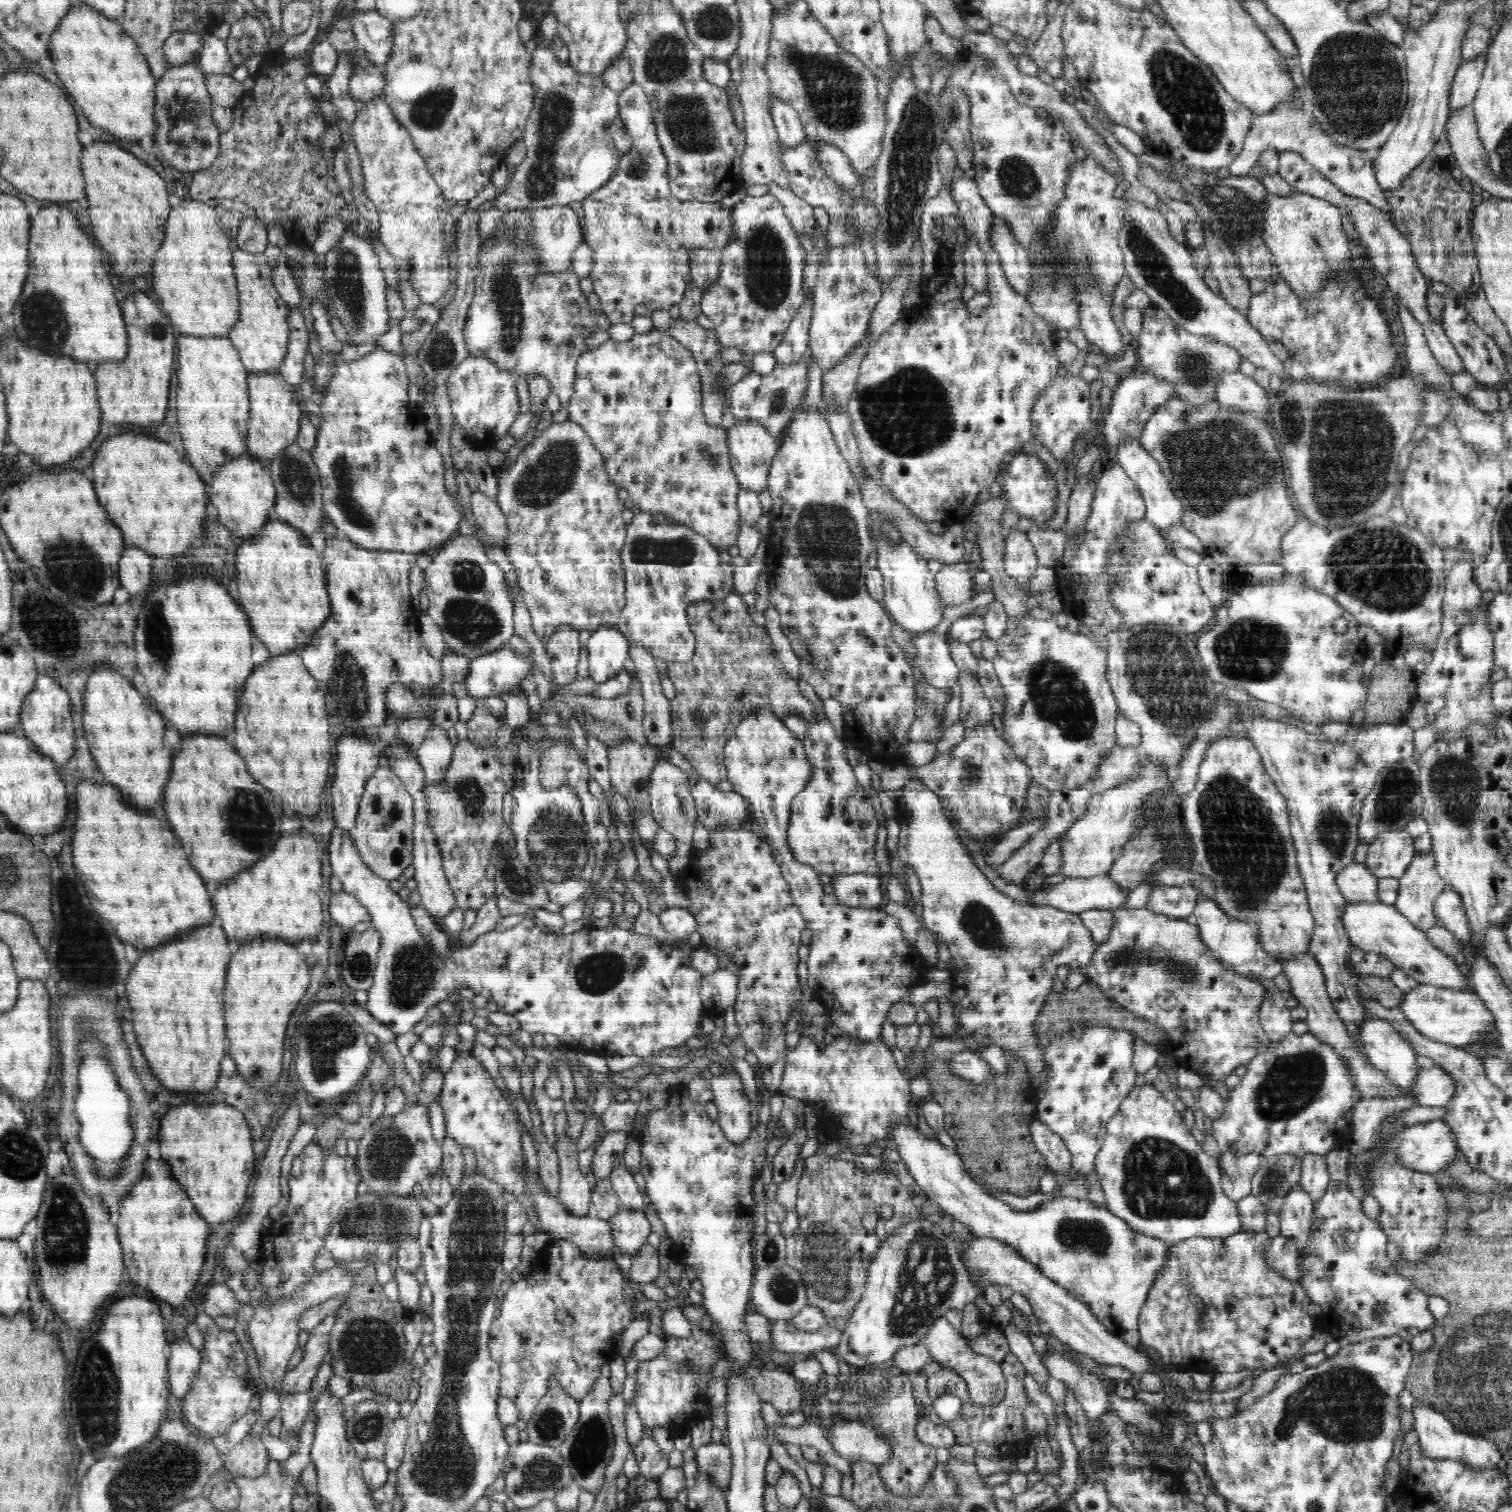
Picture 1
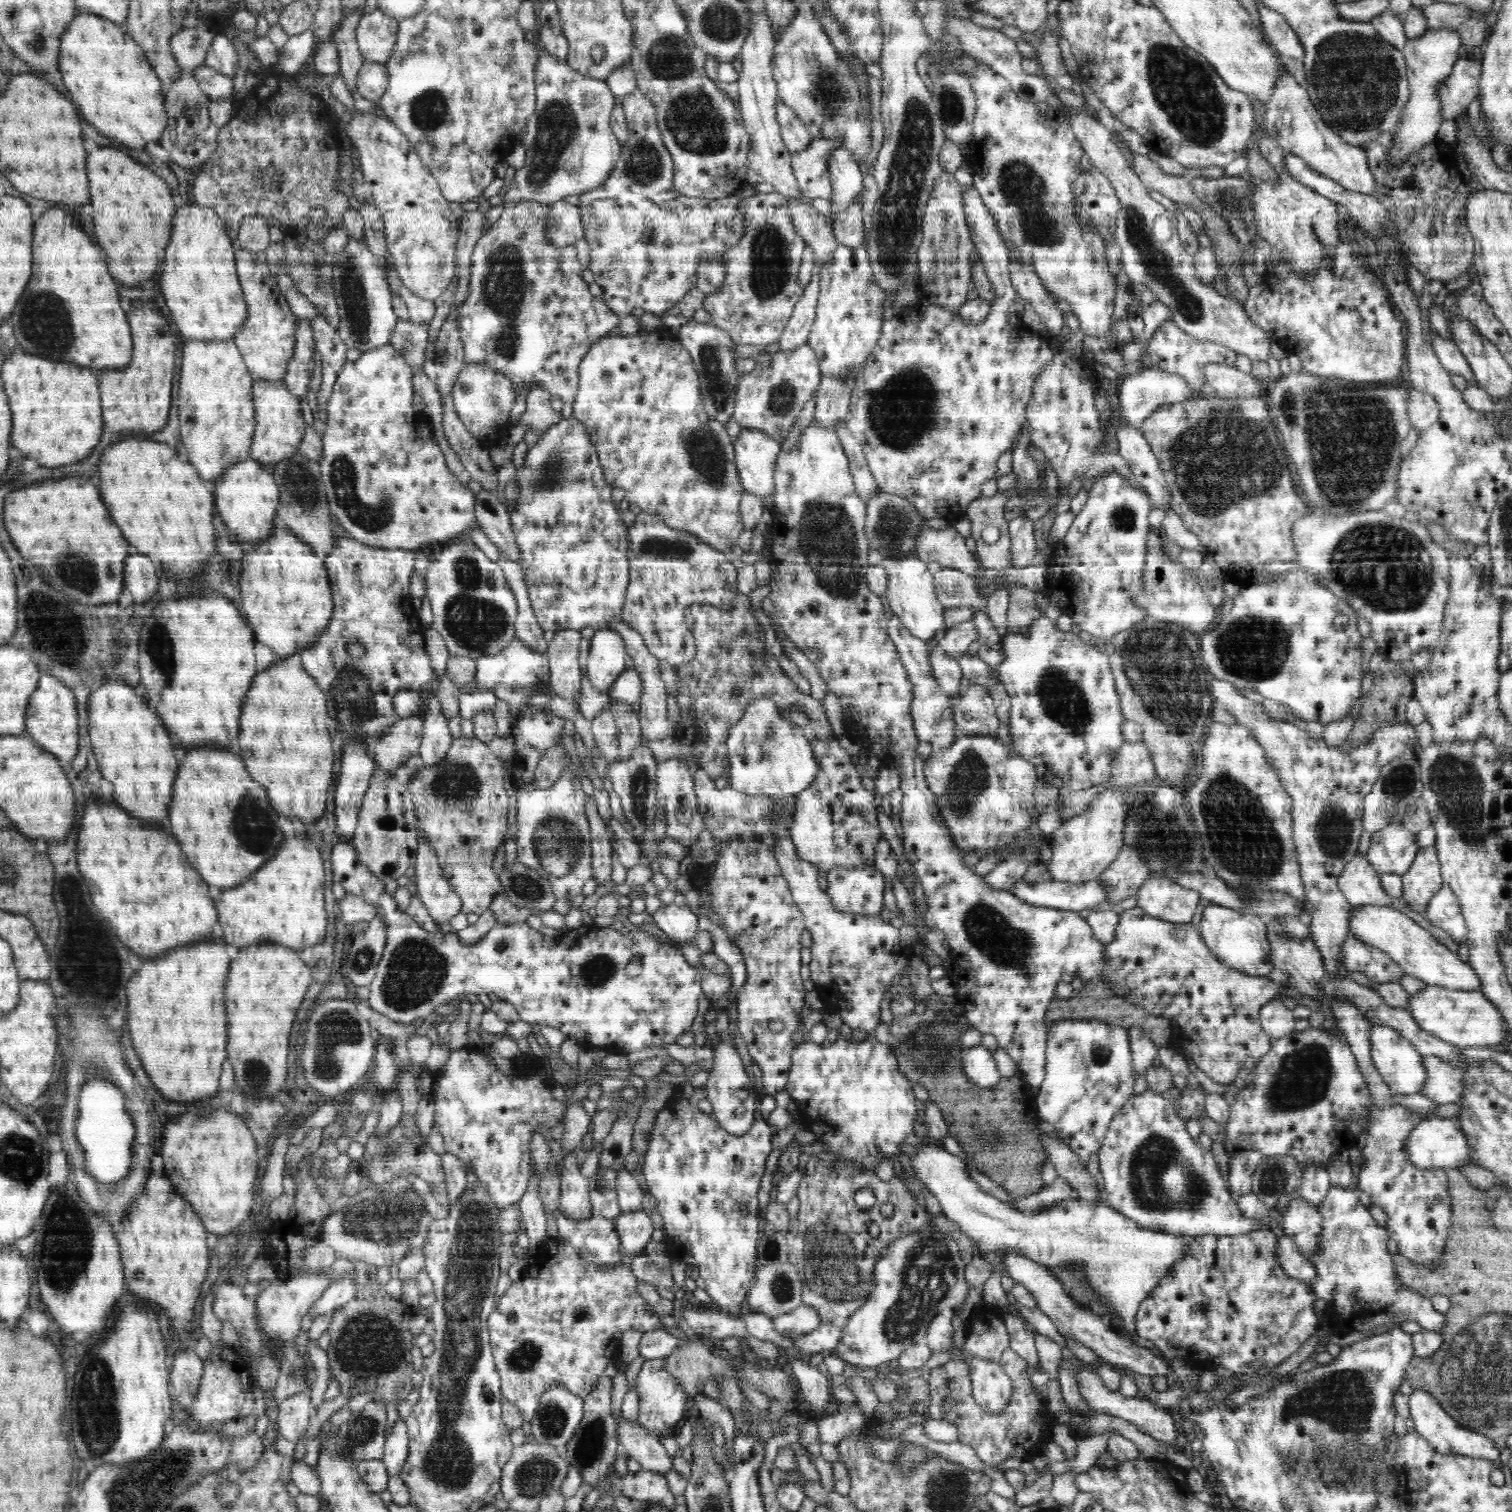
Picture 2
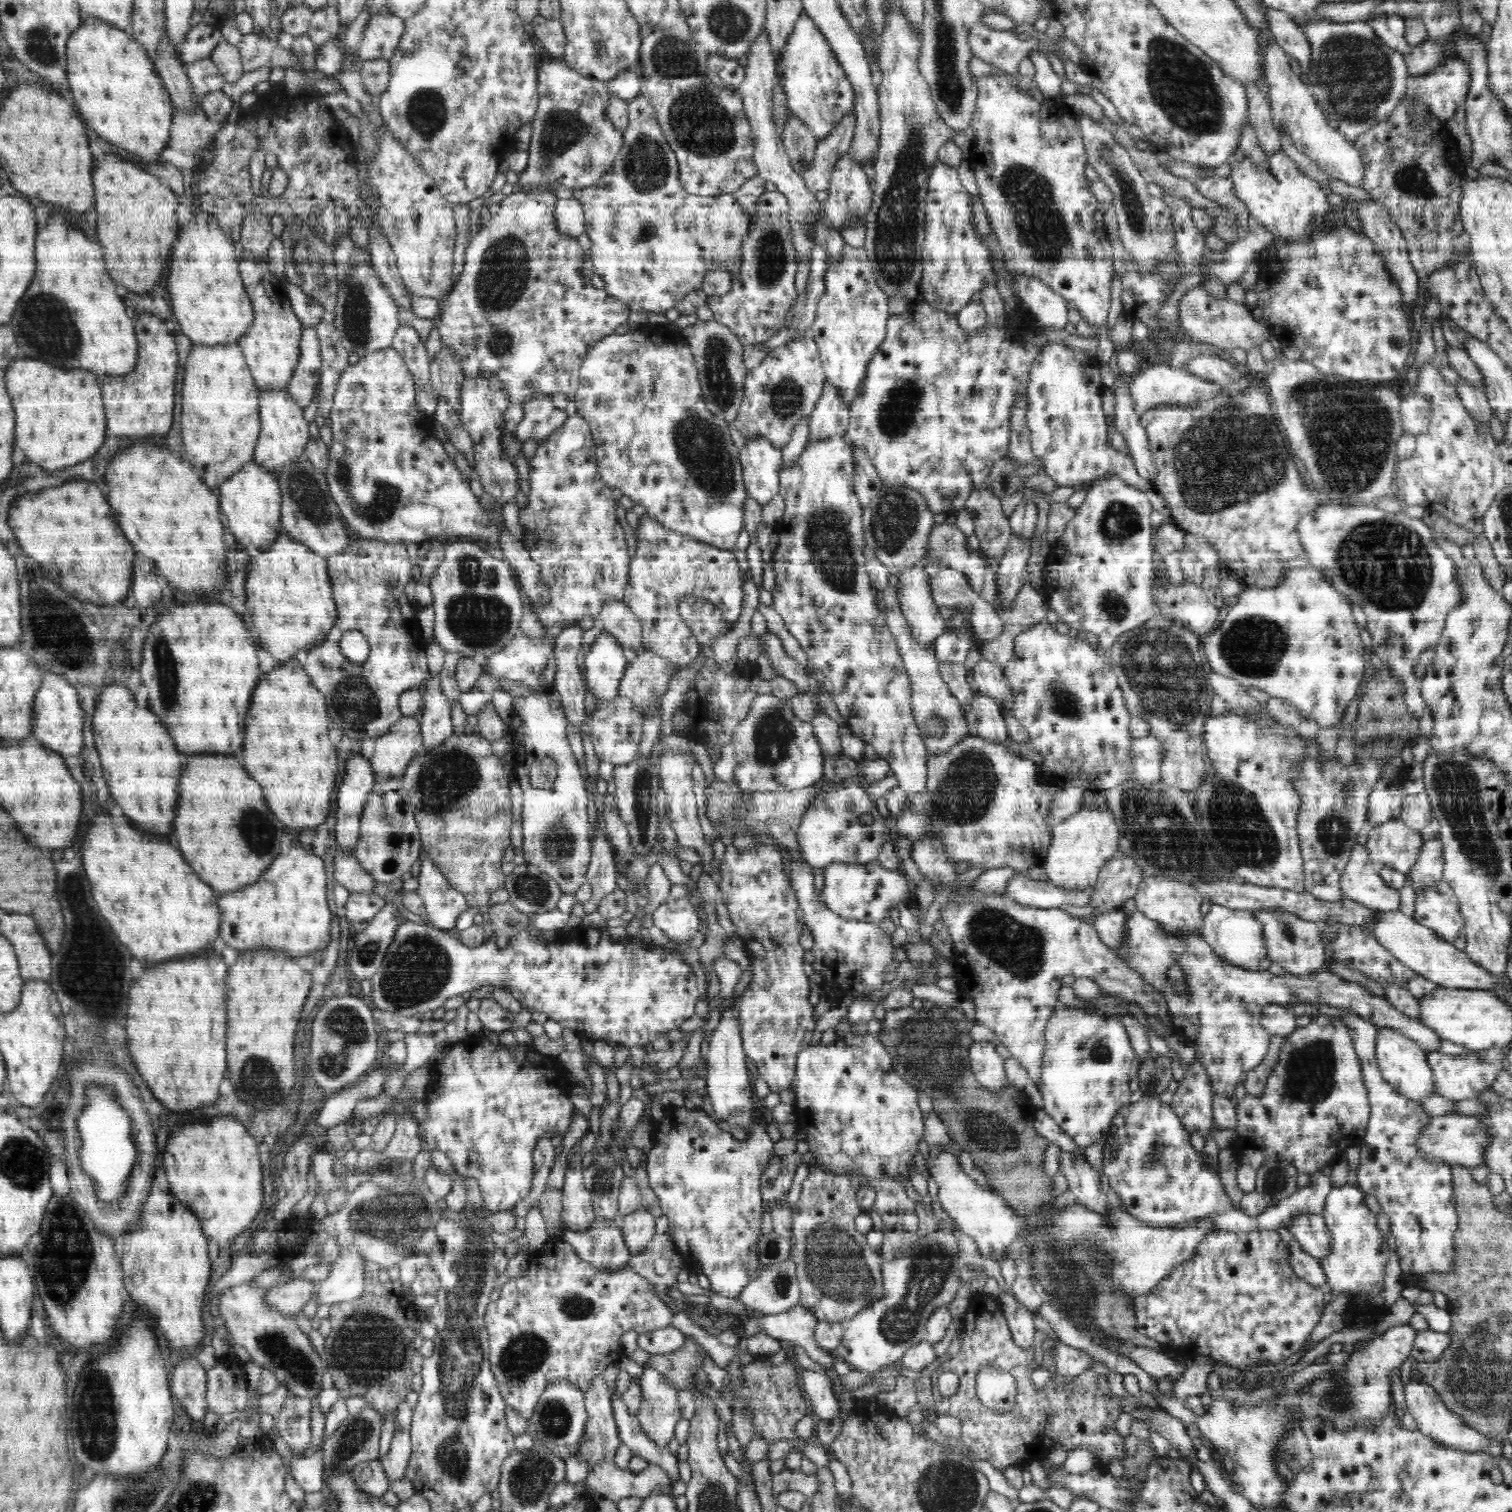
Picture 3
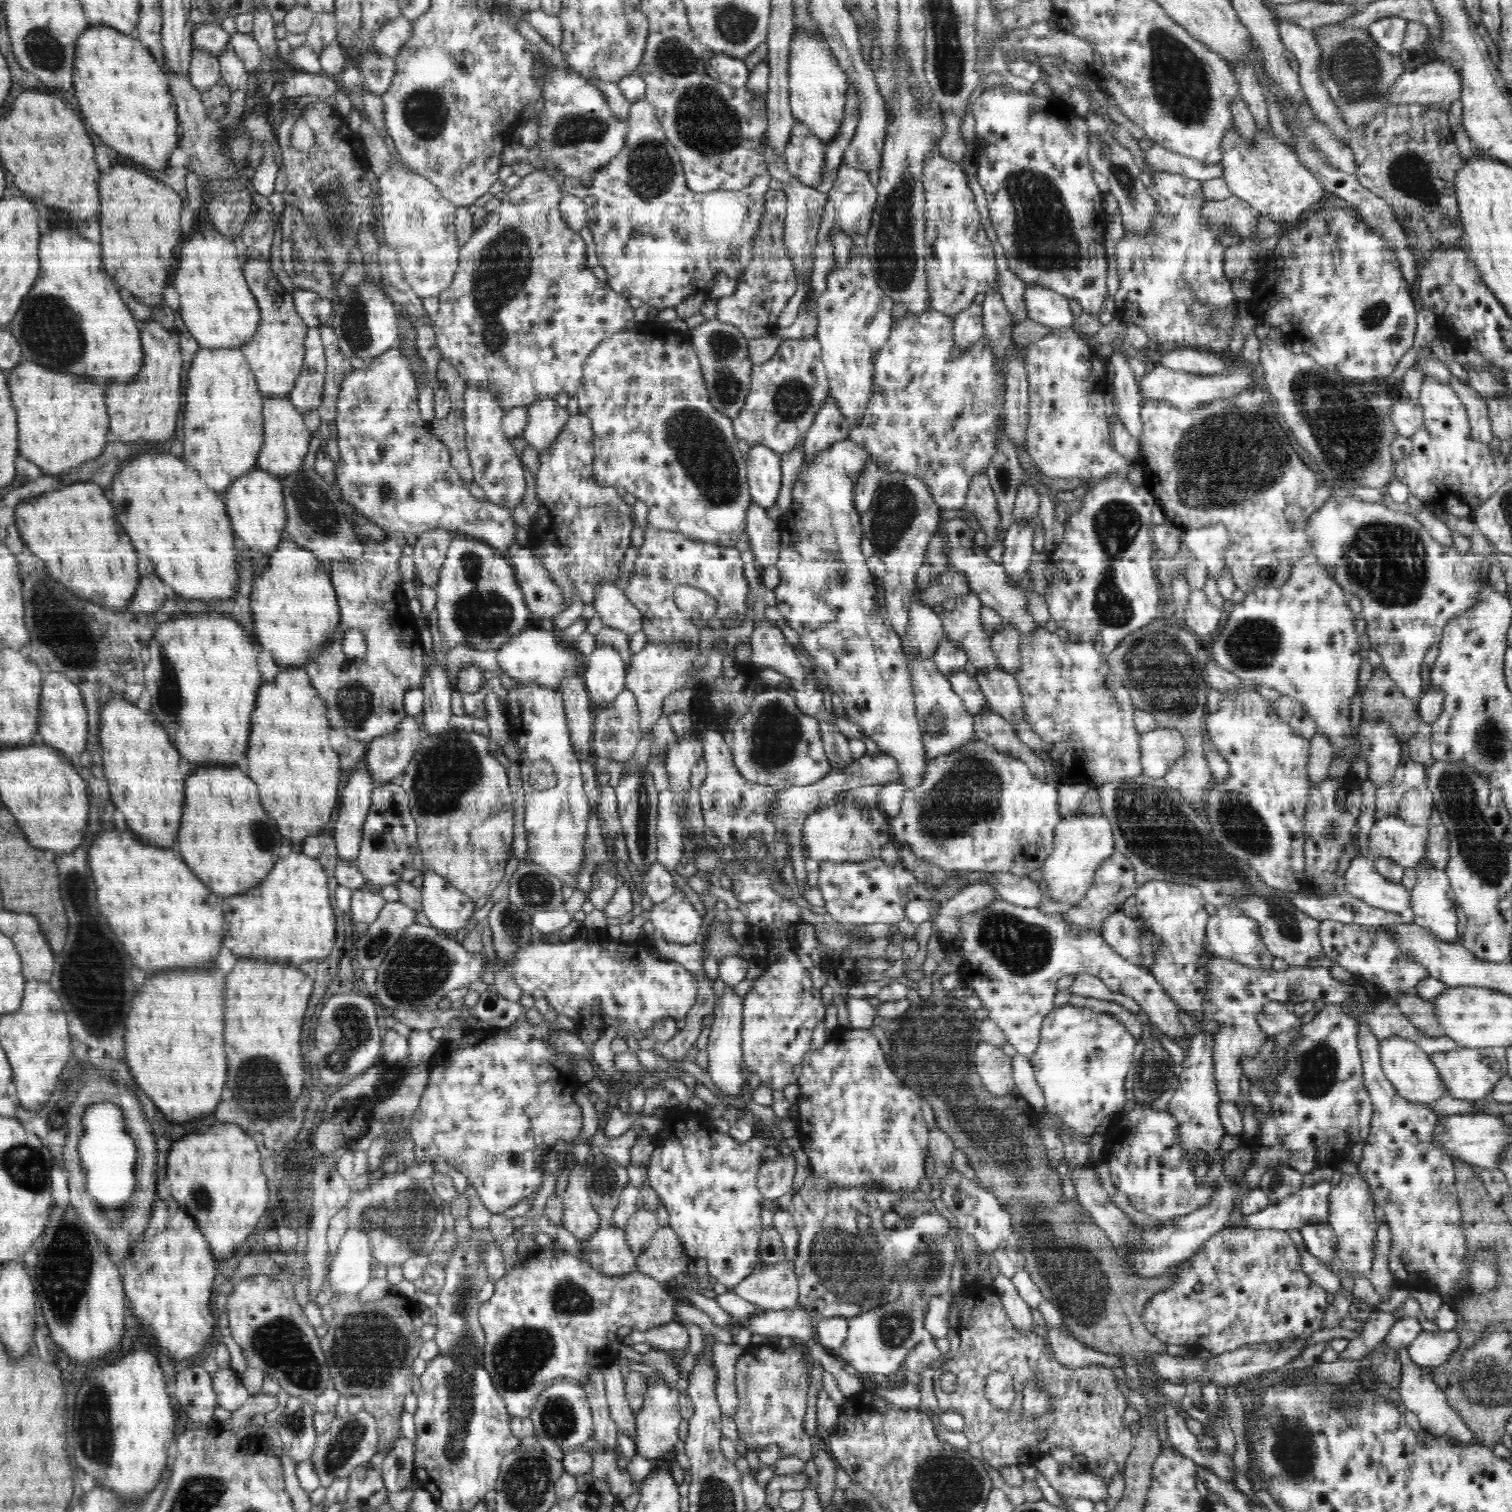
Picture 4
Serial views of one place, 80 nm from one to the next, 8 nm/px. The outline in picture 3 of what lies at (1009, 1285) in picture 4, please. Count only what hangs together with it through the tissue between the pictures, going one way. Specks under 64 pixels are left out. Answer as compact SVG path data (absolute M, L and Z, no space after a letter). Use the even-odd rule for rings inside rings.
M1009 1288L1007 1291L1001 1290L996 1301L1004 1312L1007 1325L1014 1339L1013 1343L1022 1350L1028 1350L1028 1348L1033 1348L1034 1334L1038 1332L1034 1327L1034 1315L1028 1312L1028 1308L1015 1296L1008 1294L1010 1293Z

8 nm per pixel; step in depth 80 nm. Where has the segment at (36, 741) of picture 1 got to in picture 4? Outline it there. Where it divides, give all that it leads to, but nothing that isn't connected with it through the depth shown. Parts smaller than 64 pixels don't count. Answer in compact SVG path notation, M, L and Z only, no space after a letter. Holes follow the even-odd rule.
M49 671L43 677L41 701L39 702L39 742L50 745L62 752L62 754L80 754L87 746L88 719L87 710L83 703L83 694L70 682L64 674Z

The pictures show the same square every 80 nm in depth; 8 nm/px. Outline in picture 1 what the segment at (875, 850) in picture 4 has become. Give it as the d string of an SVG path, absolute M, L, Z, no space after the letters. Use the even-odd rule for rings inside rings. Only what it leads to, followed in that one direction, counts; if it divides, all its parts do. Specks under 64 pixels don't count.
M804 679L798 682L802 694L811 700L815 712L815 721L809 723L807 736L801 741L804 745L806 760L811 764L811 777L808 779L804 790L801 790L792 801L791 815L787 828L787 841L792 851L794 860L802 864L809 864L820 874L832 877L834 874L878 874L878 863L876 860L876 840L879 821L876 818L876 810L872 808L872 797L856 780L854 767L848 763L846 748L836 734L834 725L828 721L824 713L824 703L820 699L812 685Z

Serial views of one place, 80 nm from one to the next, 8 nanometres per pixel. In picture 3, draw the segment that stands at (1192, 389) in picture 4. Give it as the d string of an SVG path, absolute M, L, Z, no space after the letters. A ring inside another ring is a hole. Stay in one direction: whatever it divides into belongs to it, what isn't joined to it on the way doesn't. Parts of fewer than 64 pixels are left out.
M1150 365L1141 369L1138 374L1129 377L1128 394L1131 396L1135 406L1136 414L1140 418L1141 414L1160 404L1172 404L1185 407L1188 405L1207 401L1218 393L1226 392L1226 388L1221 388L1213 382L1208 382L1202 377L1193 375L1185 370L1176 370L1168 365Z

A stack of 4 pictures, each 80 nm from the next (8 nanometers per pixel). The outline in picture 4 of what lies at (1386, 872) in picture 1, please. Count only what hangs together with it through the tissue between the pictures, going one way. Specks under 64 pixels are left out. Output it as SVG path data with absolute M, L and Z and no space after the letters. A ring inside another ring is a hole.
M1398 814L1375 821L1369 833L1369 855L1389 858L1402 868L1415 868L1427 848L1429 828L1414 826Z

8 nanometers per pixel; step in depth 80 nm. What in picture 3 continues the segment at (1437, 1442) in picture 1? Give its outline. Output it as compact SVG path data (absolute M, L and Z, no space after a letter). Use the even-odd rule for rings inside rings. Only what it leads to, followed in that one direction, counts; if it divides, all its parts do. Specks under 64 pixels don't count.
M1411 1377L1410 1382L1404 1387L1404 1398L1407 1411L1418 1424L1418 1431L1440 1442L1442 1447L1468 1453L1486 1453L1492 1457L1502 1456L1502 1446L1498 1442L1489 1440L1484 1434L1479 1434L1467 1426L1460 1416L1446 1408L1440 1395L1429 1384L1421 1380L1413 1380Z

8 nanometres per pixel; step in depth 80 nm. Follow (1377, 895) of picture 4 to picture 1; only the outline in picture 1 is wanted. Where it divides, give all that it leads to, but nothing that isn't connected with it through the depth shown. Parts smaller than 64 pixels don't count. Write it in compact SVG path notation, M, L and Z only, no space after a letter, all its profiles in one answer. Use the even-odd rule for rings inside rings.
M1352 862L1337 874L1337 885L1348 902L1376 902L1378 879L1365 863Z

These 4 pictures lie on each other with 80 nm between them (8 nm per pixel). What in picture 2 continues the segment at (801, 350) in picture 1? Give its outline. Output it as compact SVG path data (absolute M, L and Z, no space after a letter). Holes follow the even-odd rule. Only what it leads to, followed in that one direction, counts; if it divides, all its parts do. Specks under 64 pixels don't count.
M819 263L815 264L810 282L803 288L802 296L794 307L792 316L783 330L780 340L777 342L779 350L788 352L796 346L804 346L809 342L812 323L815 319L816 307L820 292L819 287Z

